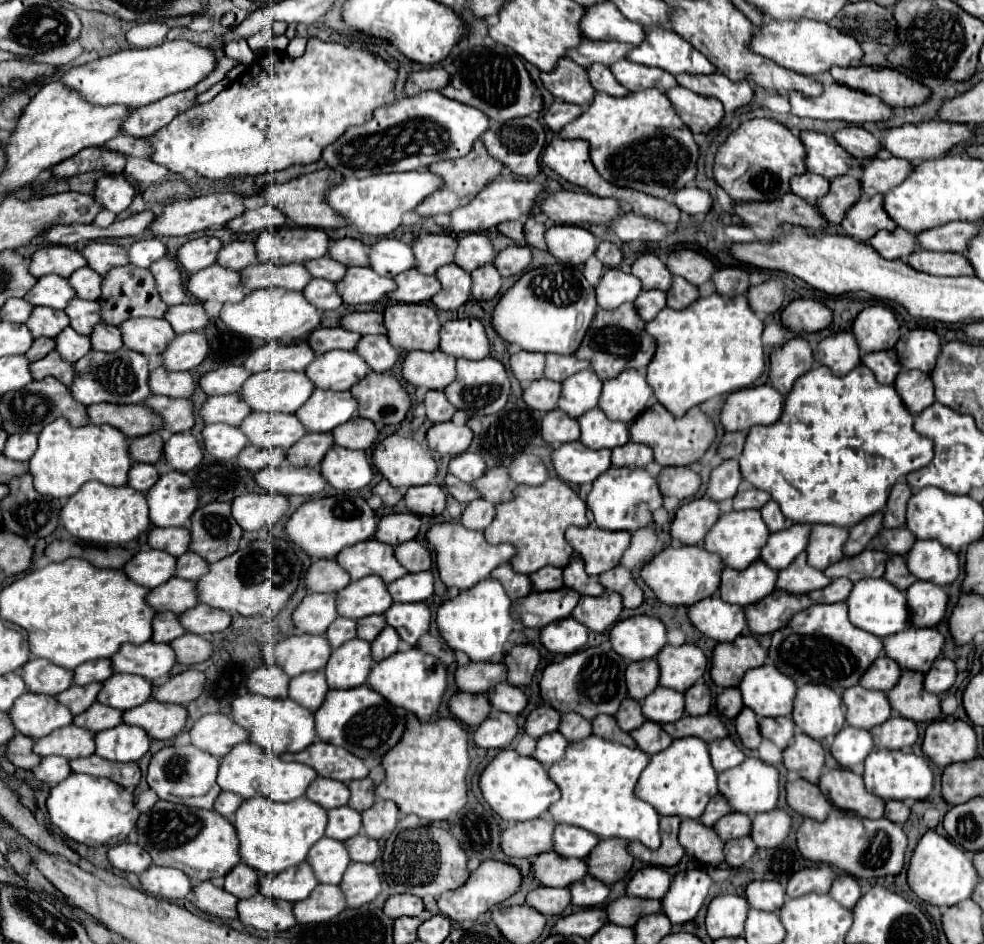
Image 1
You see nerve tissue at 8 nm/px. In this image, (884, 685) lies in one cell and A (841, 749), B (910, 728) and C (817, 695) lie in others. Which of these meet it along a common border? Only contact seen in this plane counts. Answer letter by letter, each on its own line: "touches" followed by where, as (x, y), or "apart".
A: apart
B: apart
C: apart

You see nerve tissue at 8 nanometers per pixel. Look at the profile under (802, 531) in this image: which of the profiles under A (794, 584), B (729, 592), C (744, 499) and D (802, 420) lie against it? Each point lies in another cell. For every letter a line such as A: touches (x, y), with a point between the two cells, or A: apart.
A: touches (792, 562)
B: touches (768, 565)
C: apart
D: touches (804, 523)

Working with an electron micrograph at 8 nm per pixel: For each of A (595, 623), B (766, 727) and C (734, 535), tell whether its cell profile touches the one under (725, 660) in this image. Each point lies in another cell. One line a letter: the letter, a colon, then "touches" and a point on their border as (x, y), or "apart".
A: apart
B: apart
C: apart

